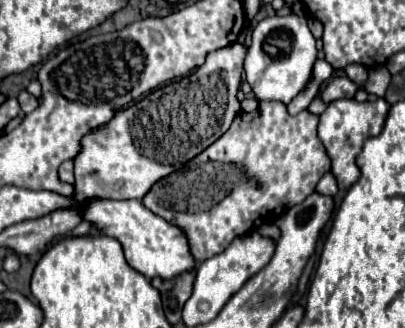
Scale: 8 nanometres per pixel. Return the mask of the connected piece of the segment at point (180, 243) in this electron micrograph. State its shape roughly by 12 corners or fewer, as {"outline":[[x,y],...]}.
{"outline":[[88,200],[80,214],[146,278],[196,264],[186,236],[140,200]]}

